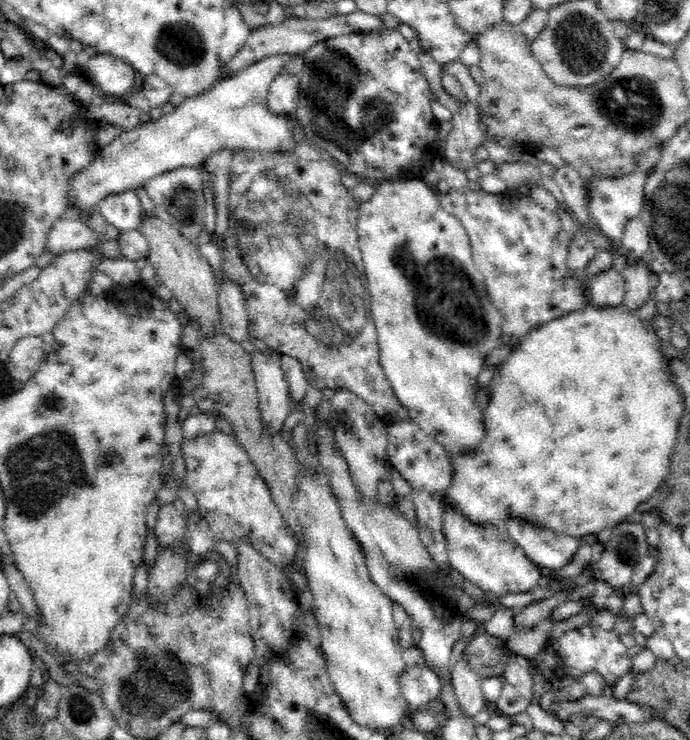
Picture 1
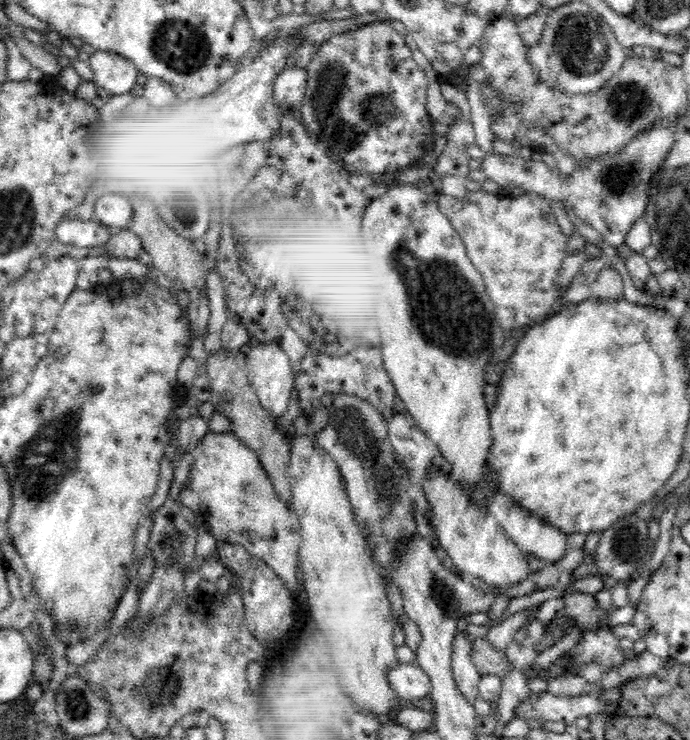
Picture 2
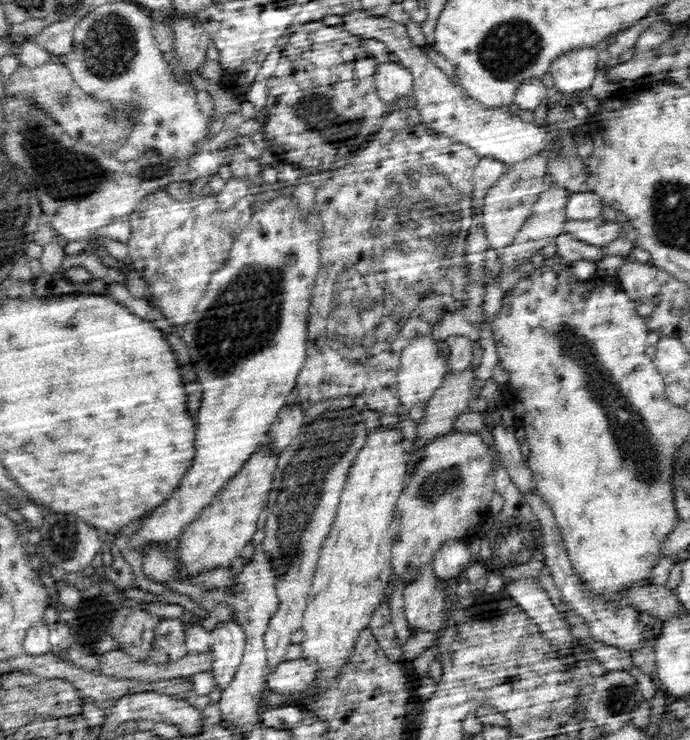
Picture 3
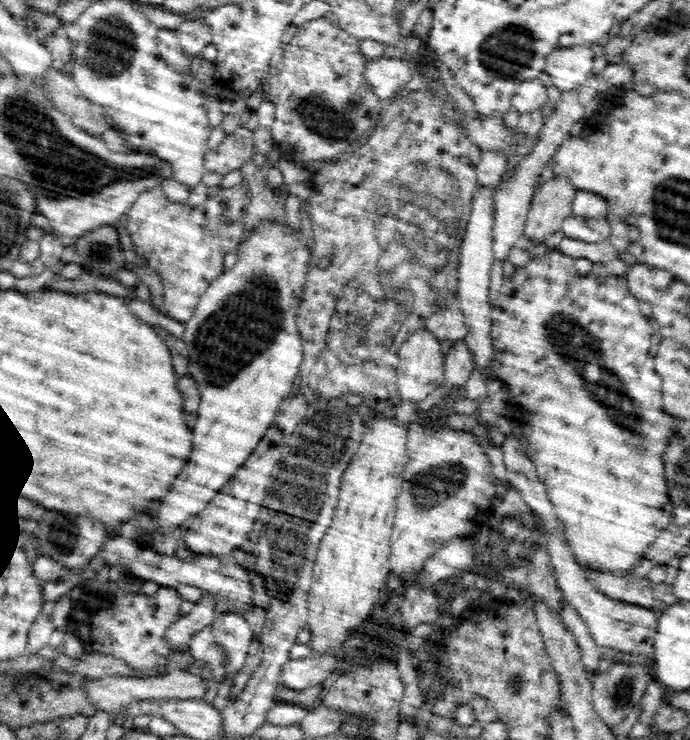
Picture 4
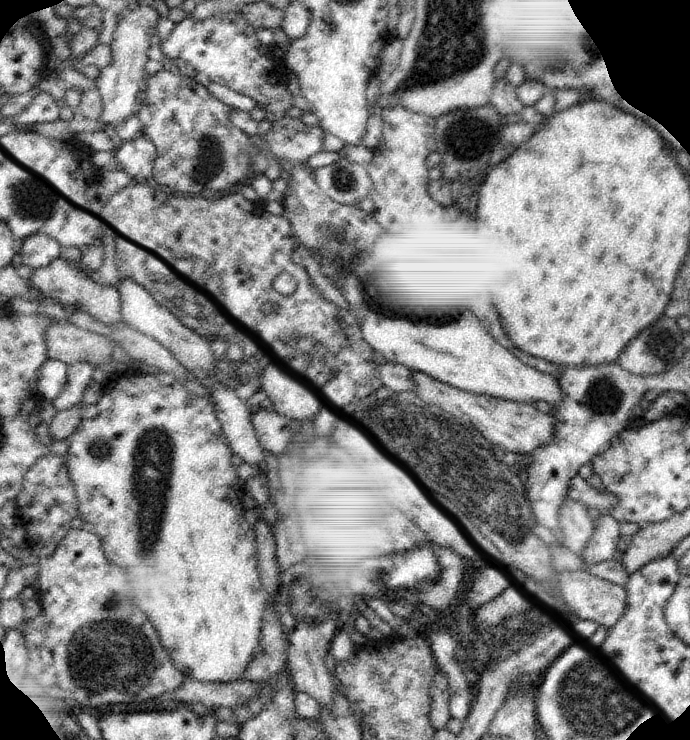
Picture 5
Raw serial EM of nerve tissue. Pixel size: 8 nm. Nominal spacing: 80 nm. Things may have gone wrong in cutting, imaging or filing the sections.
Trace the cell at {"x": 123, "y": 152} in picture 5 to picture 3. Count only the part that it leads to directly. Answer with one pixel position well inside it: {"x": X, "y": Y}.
{"x": 393, "y": 83}

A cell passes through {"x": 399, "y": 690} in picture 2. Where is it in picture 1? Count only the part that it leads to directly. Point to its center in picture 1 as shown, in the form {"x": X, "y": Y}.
{"x": 419, "y": 686}

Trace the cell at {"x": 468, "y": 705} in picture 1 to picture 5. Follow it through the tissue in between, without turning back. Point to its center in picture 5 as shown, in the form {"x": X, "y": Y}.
{"x": 576, "y": 523}

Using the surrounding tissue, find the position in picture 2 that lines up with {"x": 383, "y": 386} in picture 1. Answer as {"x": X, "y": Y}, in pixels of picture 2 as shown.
{"x": 383, "y": 386}

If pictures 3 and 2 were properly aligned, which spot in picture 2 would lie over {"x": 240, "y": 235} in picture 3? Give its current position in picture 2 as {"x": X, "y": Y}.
{"x": 449, "y": 235}

